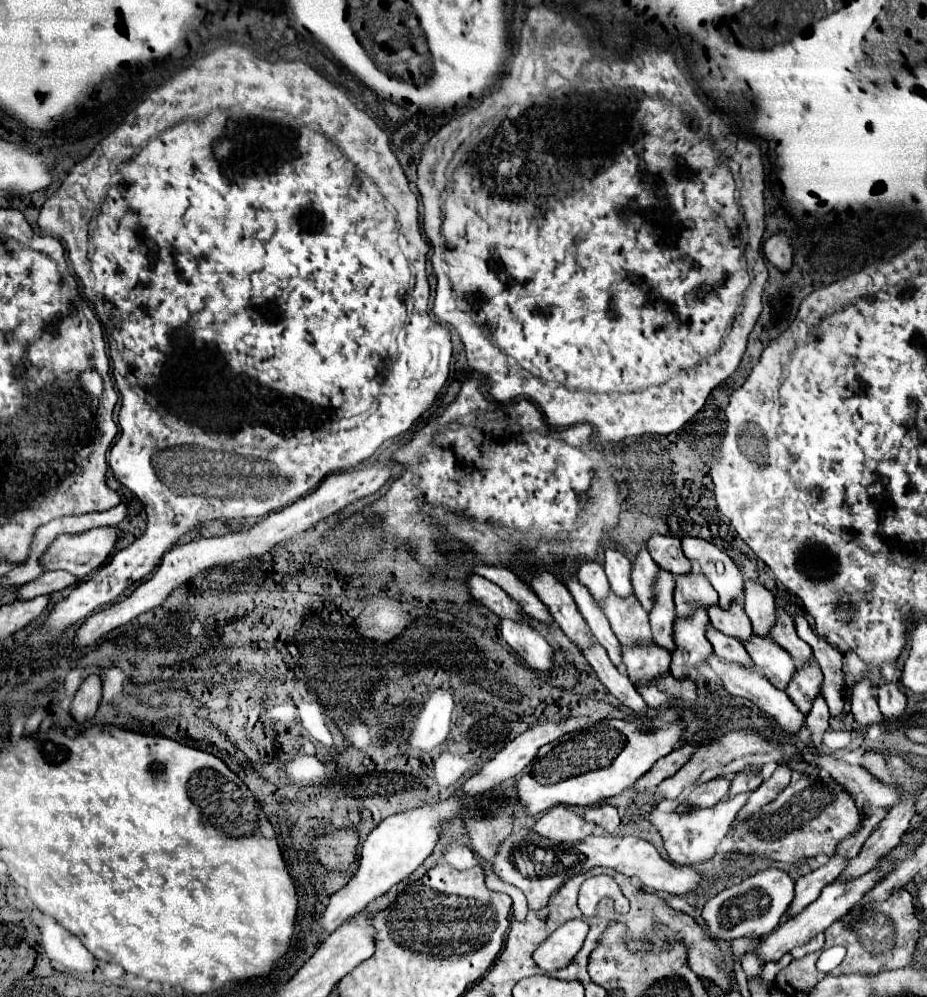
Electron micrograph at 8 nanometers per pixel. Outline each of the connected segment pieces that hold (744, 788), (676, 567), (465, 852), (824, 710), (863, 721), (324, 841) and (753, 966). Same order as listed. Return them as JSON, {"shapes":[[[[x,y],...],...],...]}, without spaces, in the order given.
{"shapes":[[[[737,773],[731,781],[731,789],[729,789],[729,797],[735,797],[739,793],[751,793],[761,785],[763,777],[761,773]]],[[[653,535],[647,543],[651,557],[655,563],[669,571],[673,577],[679,575],[689,575],[691,573],[691,561],[683,555],[681,549],[681,539],[673,535]]],[[[449,845],[447,853],[445,853],[445,861],[451,863],[455,869],[461,869],[461,871],[465,871],[467,867],[481,865],[475,857],[477,855],[469,847],[461,847],[461,845]]],[[[823,697],[815,699],[811,713],[805,717],[805,727],[811,733],[813,747],[819,751],[823,747],[821,745],[821,737],[823,737],[825,731],[829,731],[829,707],[827,707],[827,703],[825,703]]],[[[867,679],[859,681],[851,691],[851,713],[855,721],[863,727],[883,723],[883,715],[877,707],[877,701],[871,695],[871,683]]],[[[339,829],[333,833],[325,833],[317,839],[317,859],[327,869],[337,869],[343,863],[355,861],[355,849],[357,849],[357,831],[353,829]]],[[[745,953],[743,955],[743,961],[741,961],[741,967],[743,967],[745,975],[747,975],[747,981],[751,981],[751,979],[755,979],[755,977],[761,975],[763,963],[753,953]]]]}

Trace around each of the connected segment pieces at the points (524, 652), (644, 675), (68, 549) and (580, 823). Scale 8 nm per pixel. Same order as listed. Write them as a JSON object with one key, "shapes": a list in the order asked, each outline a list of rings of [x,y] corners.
{"shapes":[[[[501,619],[501,631],[507,645],[535,671],[551,671],[555,667],[553,647],[529,625]]],[[[655,643],[651,647],[623,647],[623,663],[633,685],[653,683],[671,671],[671,655]]],[[[97,527],[83,533],[65,533],[55,539],[41,555],[43,571],[63,569],[77,579],[87,577],[93,569],[101,567],[119,535],[113,527]]],[[[553,807],[535,823],[533,829],[553,843],[577,843],[595,833],[595,823],[587,823],[569,807]]]]}

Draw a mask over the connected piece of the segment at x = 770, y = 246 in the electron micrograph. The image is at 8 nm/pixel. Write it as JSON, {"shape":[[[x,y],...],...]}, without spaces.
{"shape":[[[779,233],[779,235],[773,235],[769,237],[765,243],[763,243],[763,255],[765,259],[779,271],[789,271],[791,269],[791,261],[793,261],[793,247],[791,247],[791,241]]]}

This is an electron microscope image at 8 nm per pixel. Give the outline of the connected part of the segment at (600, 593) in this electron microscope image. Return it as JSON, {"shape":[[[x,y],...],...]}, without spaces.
{"shape":[[[583,561],[579,565],[579,571],[577,571],[577,579],[581,585],[585,585],[591,593],[591,597],[603,605],[603,601],[607,599],[607,595],[611,593],[611,587],[609,587],[609,581],[607,581],[607,575],[603,571],[603,565],[599,563],[587,563]]]}

